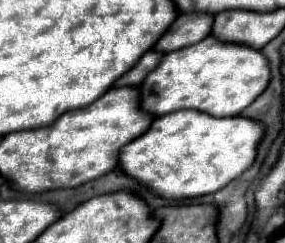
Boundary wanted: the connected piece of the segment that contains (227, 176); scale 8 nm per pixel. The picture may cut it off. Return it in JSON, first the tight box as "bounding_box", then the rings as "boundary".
{"bounding_box":[119,112,265,198],"boundary":[[[171,112],[153,120],[143,136],[127,144],[121,150],[119,164],[129,176],[145,182],[163,198],[197,198],[225,188],[251,168],[265,128],[265,122],[243,116],[213,120],[213,116],[201,116],[201,112]]]}

